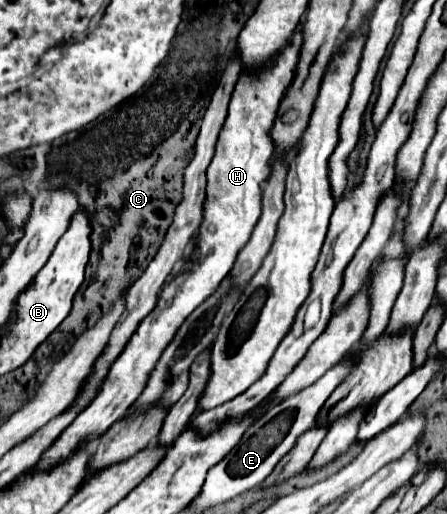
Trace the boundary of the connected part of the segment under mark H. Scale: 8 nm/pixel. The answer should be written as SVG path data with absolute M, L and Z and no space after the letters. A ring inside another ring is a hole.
M297 27L291 43L279 53L271 67L263 69L261 73L243 73L239 77L229 103L229 115L219 133L215 157L207 169L207 199L203 205L203 223L199 227L191 257L187 257L187 261L183 261L183 265L167 281L167 285L163 285L155 309L139 323L125 351L119 355L119 361L113 363L111 373L105 377L97 397L59 435L53 447L45 451L45 455L33 469L51 469L59 465L75 451L81 441L95 439L127 413L133 401L137 401L137 397L147 387L151 369L157 365L163 349L171 343L187 315L191 315L195 307L199 307L211 293L215 293L223 277L233 267L239 249L243 249L243 245L249 241L251 231L261 215L261 185L269 177L269 159L273 155L269 129L273 127L279 101L283 99L283 93L293 79L291 73L295 71L299 47L301 27ZM57 455L63 457L57 459Z

